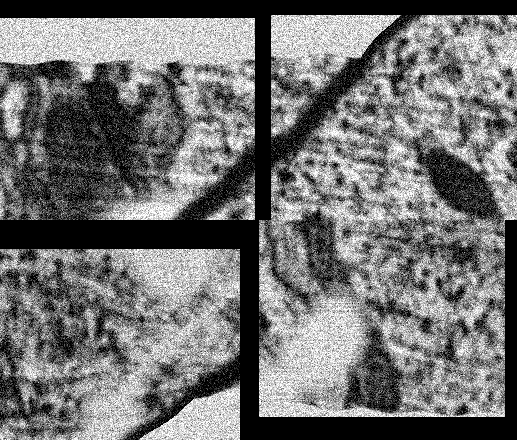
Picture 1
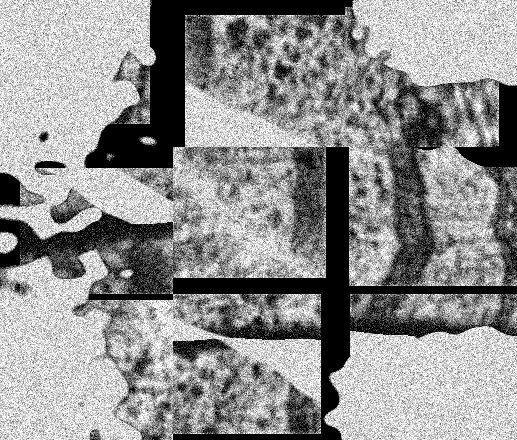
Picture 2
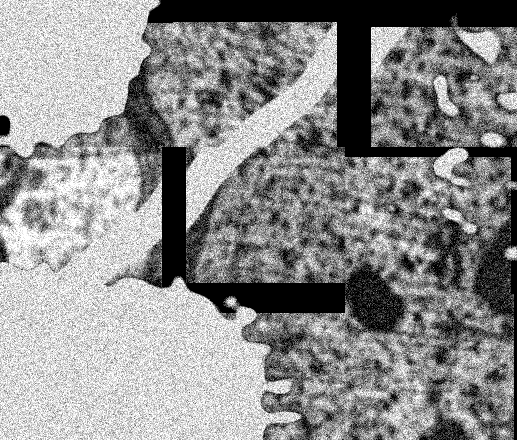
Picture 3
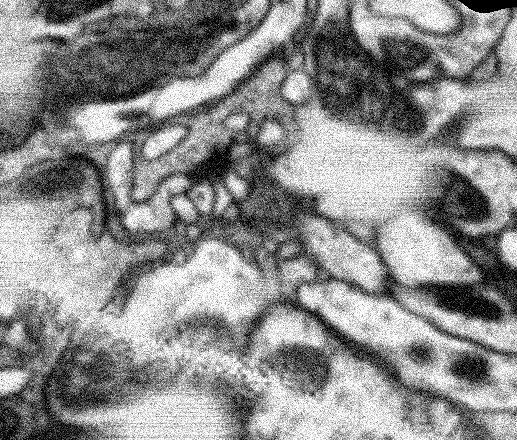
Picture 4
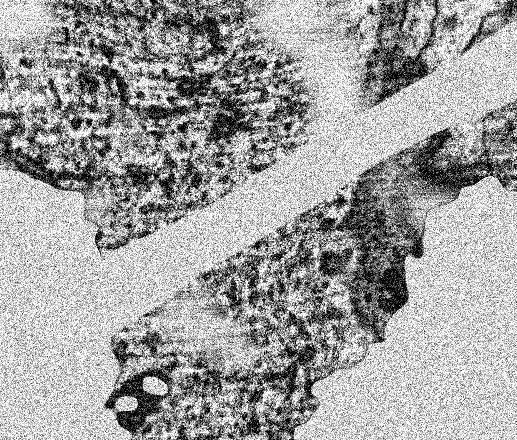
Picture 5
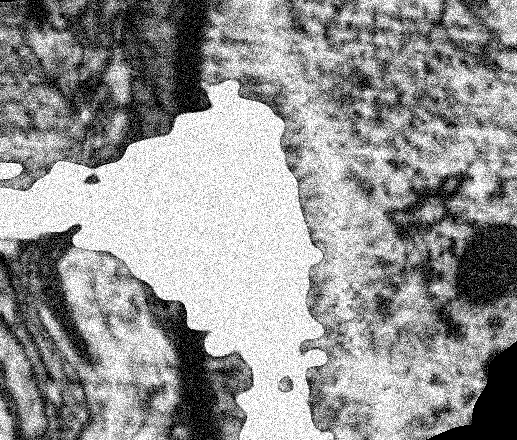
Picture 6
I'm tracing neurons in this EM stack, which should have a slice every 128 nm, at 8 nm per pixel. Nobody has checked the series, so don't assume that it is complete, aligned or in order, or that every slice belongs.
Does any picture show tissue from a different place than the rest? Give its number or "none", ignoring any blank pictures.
4

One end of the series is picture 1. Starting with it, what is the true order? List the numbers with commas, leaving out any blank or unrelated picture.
1, 5, 6, 3, 2

